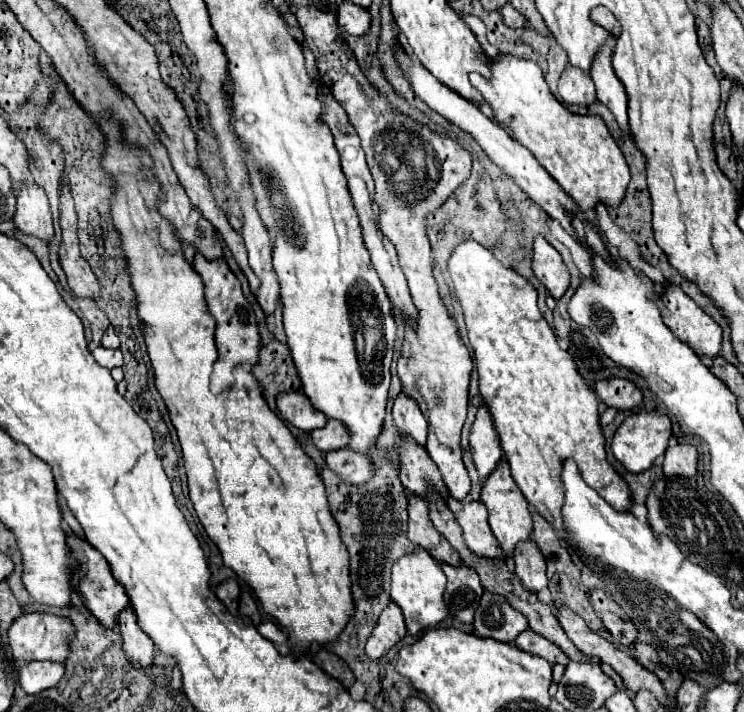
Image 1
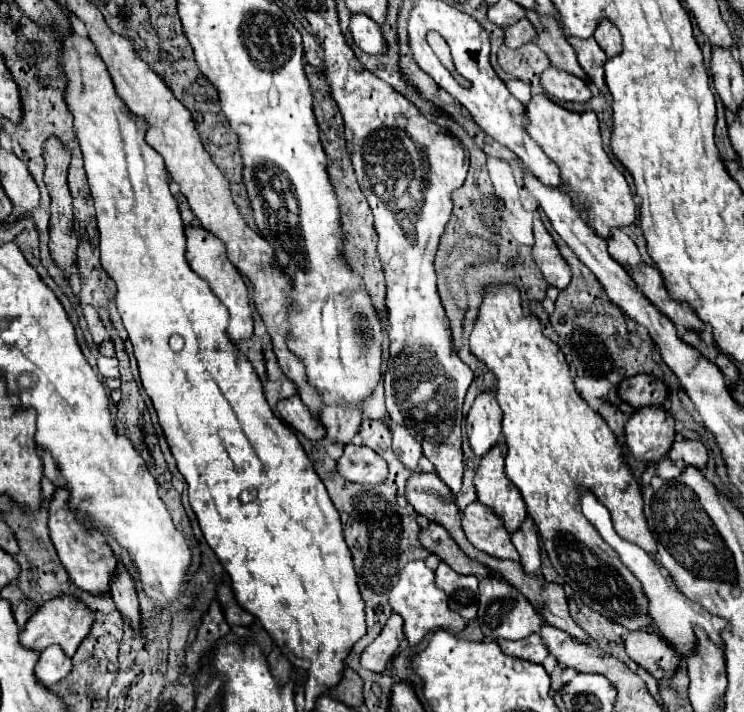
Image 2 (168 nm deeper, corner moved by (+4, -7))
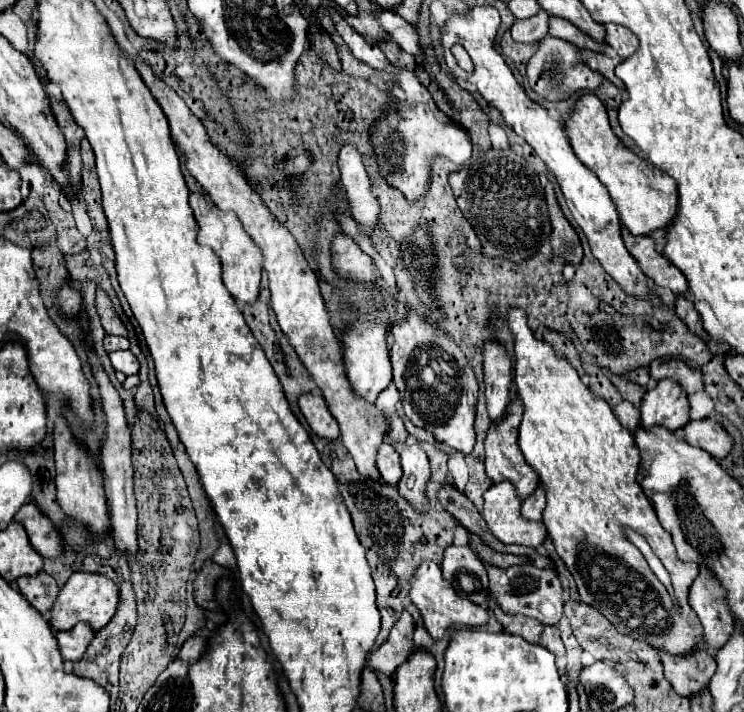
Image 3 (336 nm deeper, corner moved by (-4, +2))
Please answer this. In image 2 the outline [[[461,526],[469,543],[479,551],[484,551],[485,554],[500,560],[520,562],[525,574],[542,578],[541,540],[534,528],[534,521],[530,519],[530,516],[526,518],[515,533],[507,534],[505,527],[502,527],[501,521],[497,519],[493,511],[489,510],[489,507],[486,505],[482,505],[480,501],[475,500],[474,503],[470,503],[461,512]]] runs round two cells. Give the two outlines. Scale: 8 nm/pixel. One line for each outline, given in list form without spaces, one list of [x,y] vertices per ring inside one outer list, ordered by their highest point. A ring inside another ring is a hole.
[[[475,500],[461,512],[461,526],[473,547],[500,560],[520,562],[520,555],[501,521],[489,507]]]
[[[530,516],[526,518],[515,533],[510,534],[510,538],[520,555],[520,563],[525,574],[542,578],[541,540]]]

